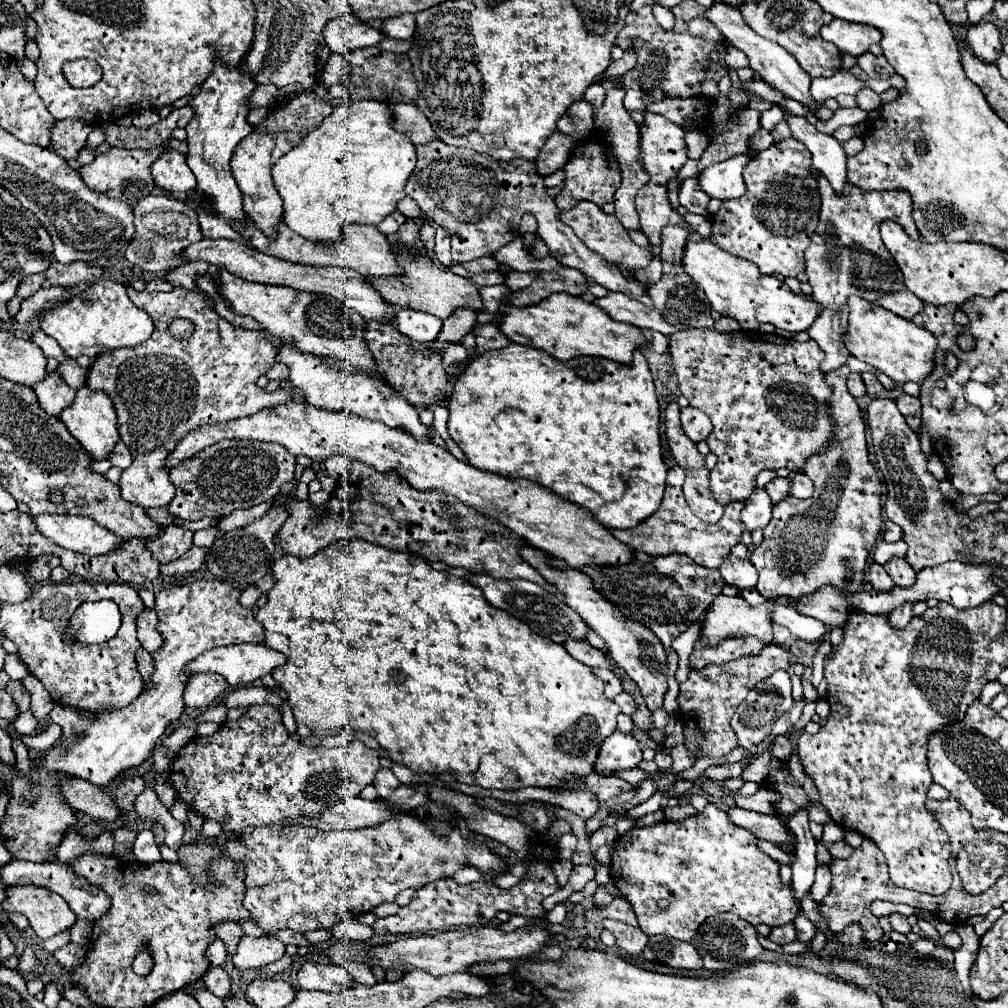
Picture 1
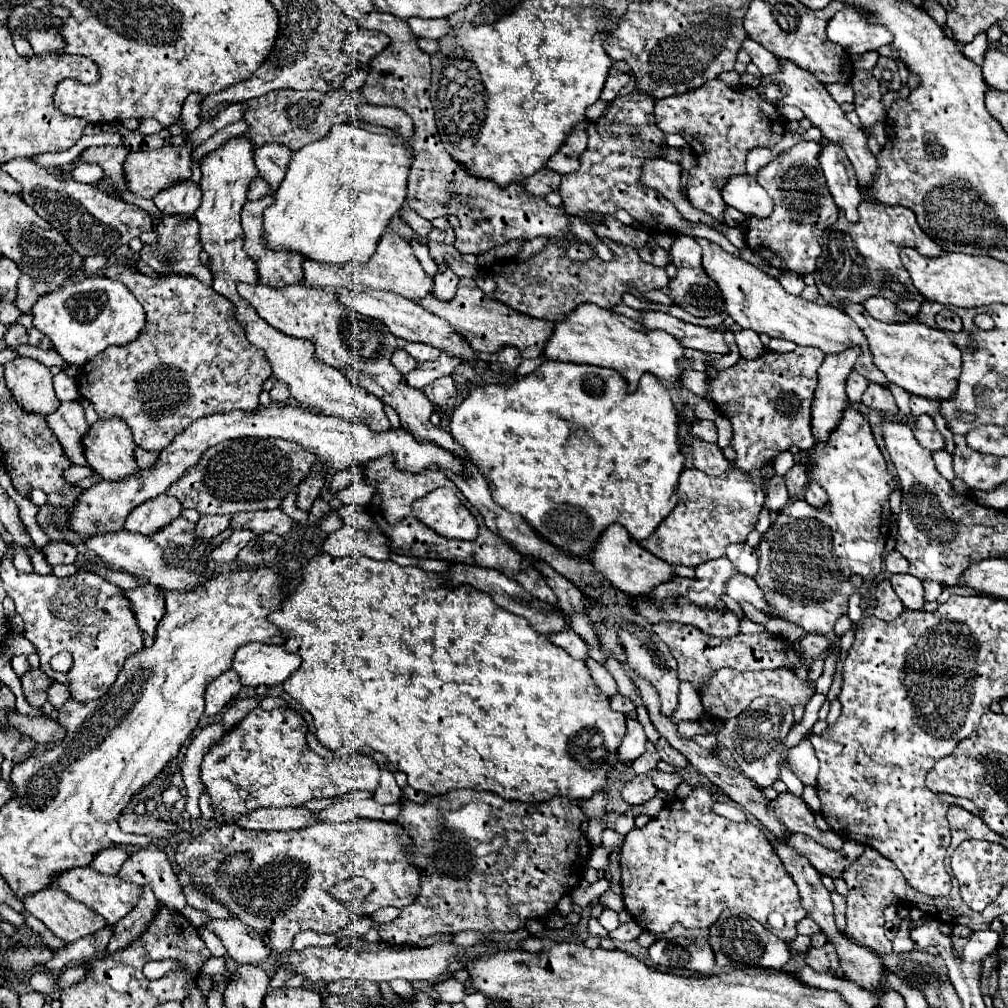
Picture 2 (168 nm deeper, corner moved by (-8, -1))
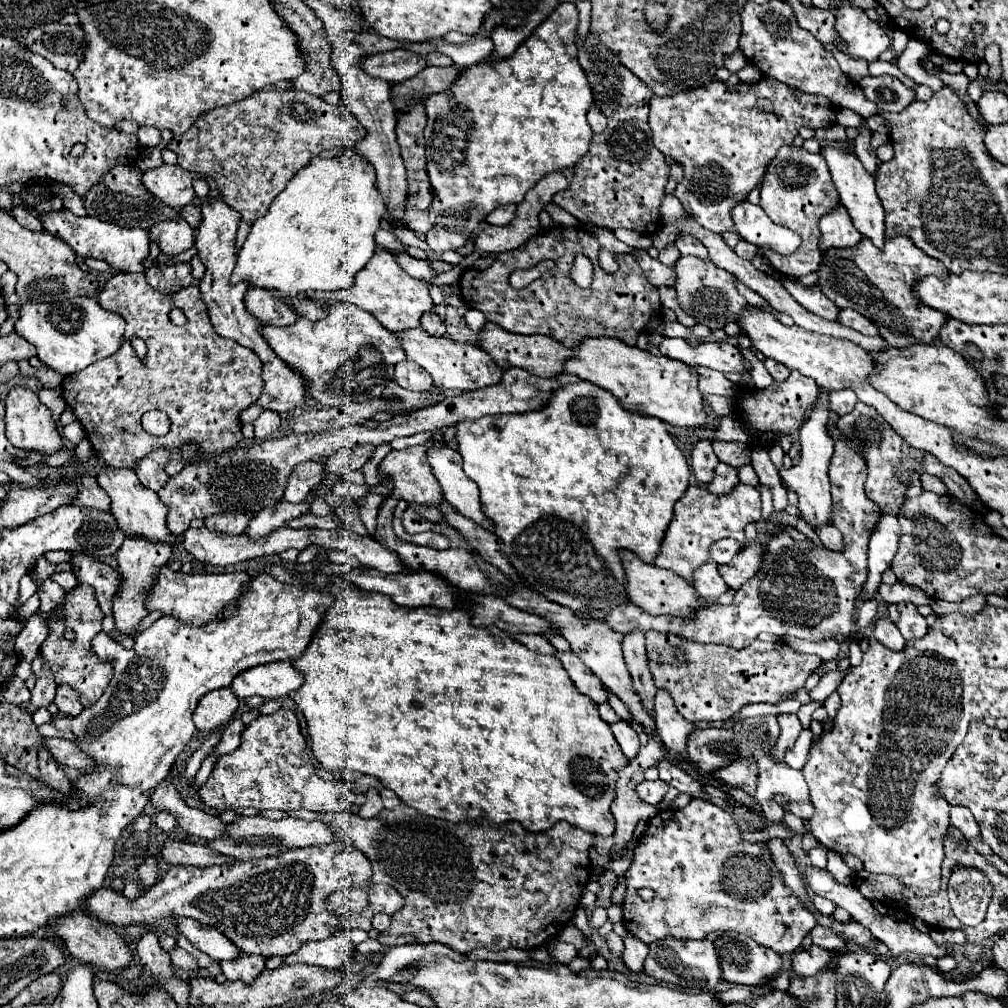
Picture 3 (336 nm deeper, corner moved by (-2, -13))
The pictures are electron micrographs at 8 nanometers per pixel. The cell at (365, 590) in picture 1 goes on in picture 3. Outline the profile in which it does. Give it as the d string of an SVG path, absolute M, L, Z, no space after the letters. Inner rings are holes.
M339 577L339 585L333 585L333 607L325 615L325 623L313 635L313 641L303 651L299 659L293 661L293 667L305 675L305 683L293 691L289 697L303 711L309 735L311 749L315 759L327 771L357 771L363 775L377 777L387 789L391 789L407 807L417 809L429 817L445 819L451 823L509 823L517 821L525 831L543 833L549 831L559 821L567 821L583 831L609 837L615 831L615 819L611 813L611 803L615 801L615 781L617 771L629 763L619 749L615 737L611 737L609 725L599 717L595 701L591 697L581 695L567 677L567 671L559 665L557 657L541 655L537 651L529 651L525 645L513 641L507 633L493 627L475 627L471 623L471 615L465 609L437 609L437 607L415 607L403 609L395 605L389 597L381 601L375 595L363 593L359 587L345 583Z

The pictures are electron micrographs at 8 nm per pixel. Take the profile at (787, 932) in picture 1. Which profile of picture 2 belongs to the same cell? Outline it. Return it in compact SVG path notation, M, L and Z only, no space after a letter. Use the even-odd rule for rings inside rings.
M805 917L805 919L801 919L801 921L797 923L797 935L807 935L807 937L811 937L811 935L815 935L817 931L821 931L819 925L817 925L813 919L809 919L809 917Z

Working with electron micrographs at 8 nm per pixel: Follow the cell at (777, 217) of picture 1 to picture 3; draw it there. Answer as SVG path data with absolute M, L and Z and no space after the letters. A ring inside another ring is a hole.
M787 145L781 147L775 159L769 163L767 173L761 181L761 209L779 225L793 227L795 233L803 239L803 247L799 247L793 255L781 257L777 253L765 253L773 265L773 269L781 275L799 279L811 271L819 269L821 253L819 253L819 219L825 213L831 213L839 205L839 193L831 181L827 163L823 155L809 153L803 147Z

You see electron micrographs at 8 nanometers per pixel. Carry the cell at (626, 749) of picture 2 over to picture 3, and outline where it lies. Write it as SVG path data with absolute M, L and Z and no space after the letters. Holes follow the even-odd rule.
M615 721L615 723L611 723L611 731L613 731L617 743L621 745L625 757L627 759L635 757L635 753L639 751L639 737L637 737L635 729L627 721Z

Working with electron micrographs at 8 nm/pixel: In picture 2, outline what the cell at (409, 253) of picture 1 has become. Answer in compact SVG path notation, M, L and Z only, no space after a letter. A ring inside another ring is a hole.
M465 279L457 287L457 293L451 301L441 301L439 297L435 297L435 293L429 293L423 299L419 299L419 305L431 311L433 315L441 317L443 321L447 321L455 331L459 331L465 337L465 341L475 351L481 351L481 353L497 353L497 349L505 345L513 345L521 351L523 359L535 359L543 353L545 341L553 331L551 321L527 317L525 313L517 313L501 301L485 297L485 293L477 287L475 279Z

